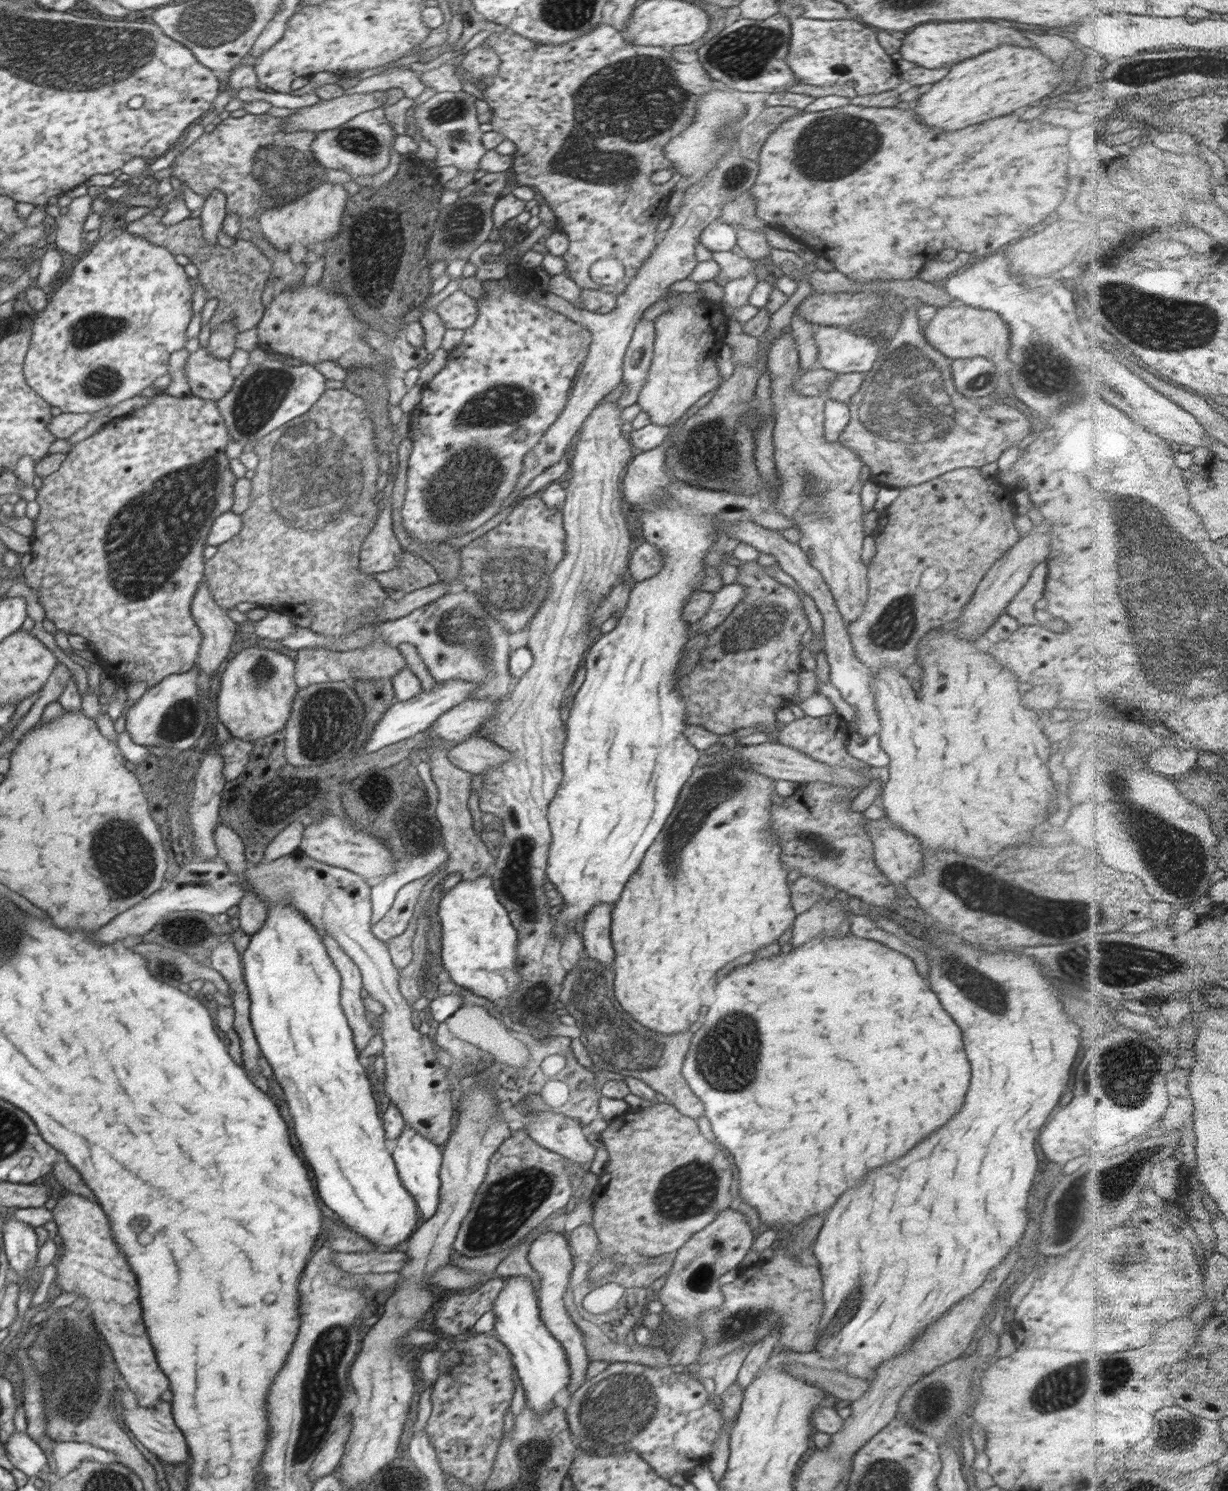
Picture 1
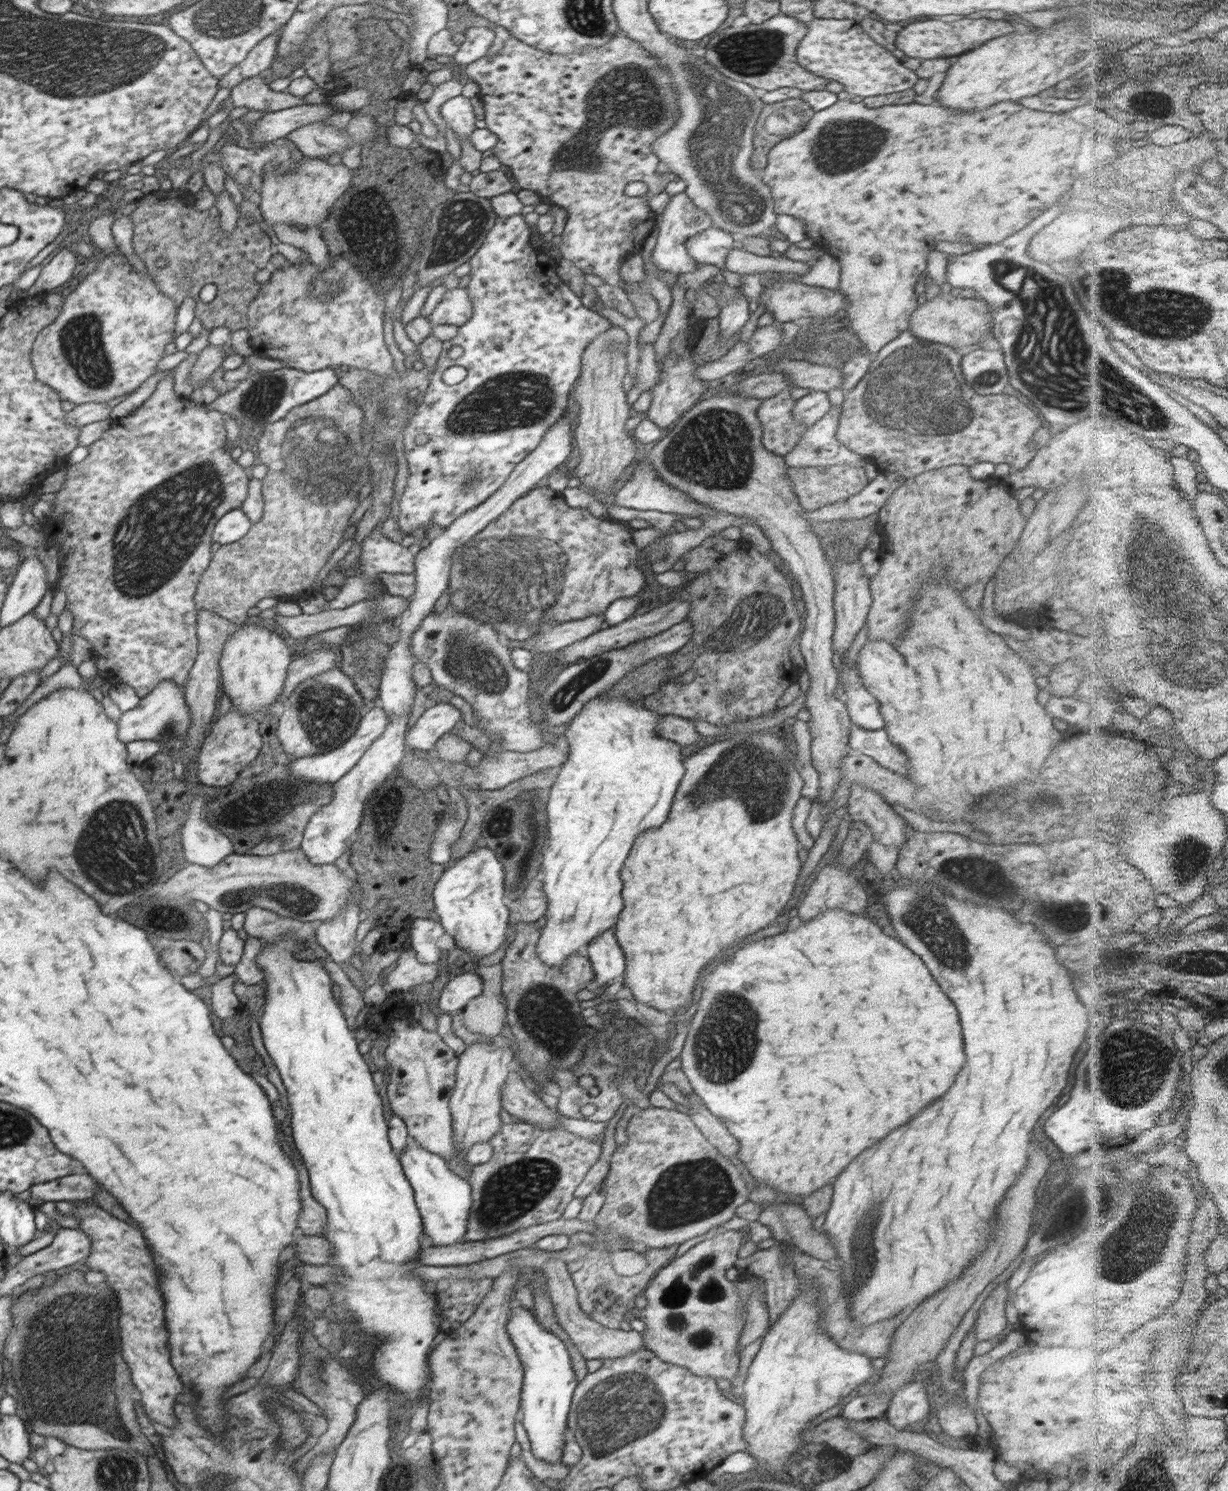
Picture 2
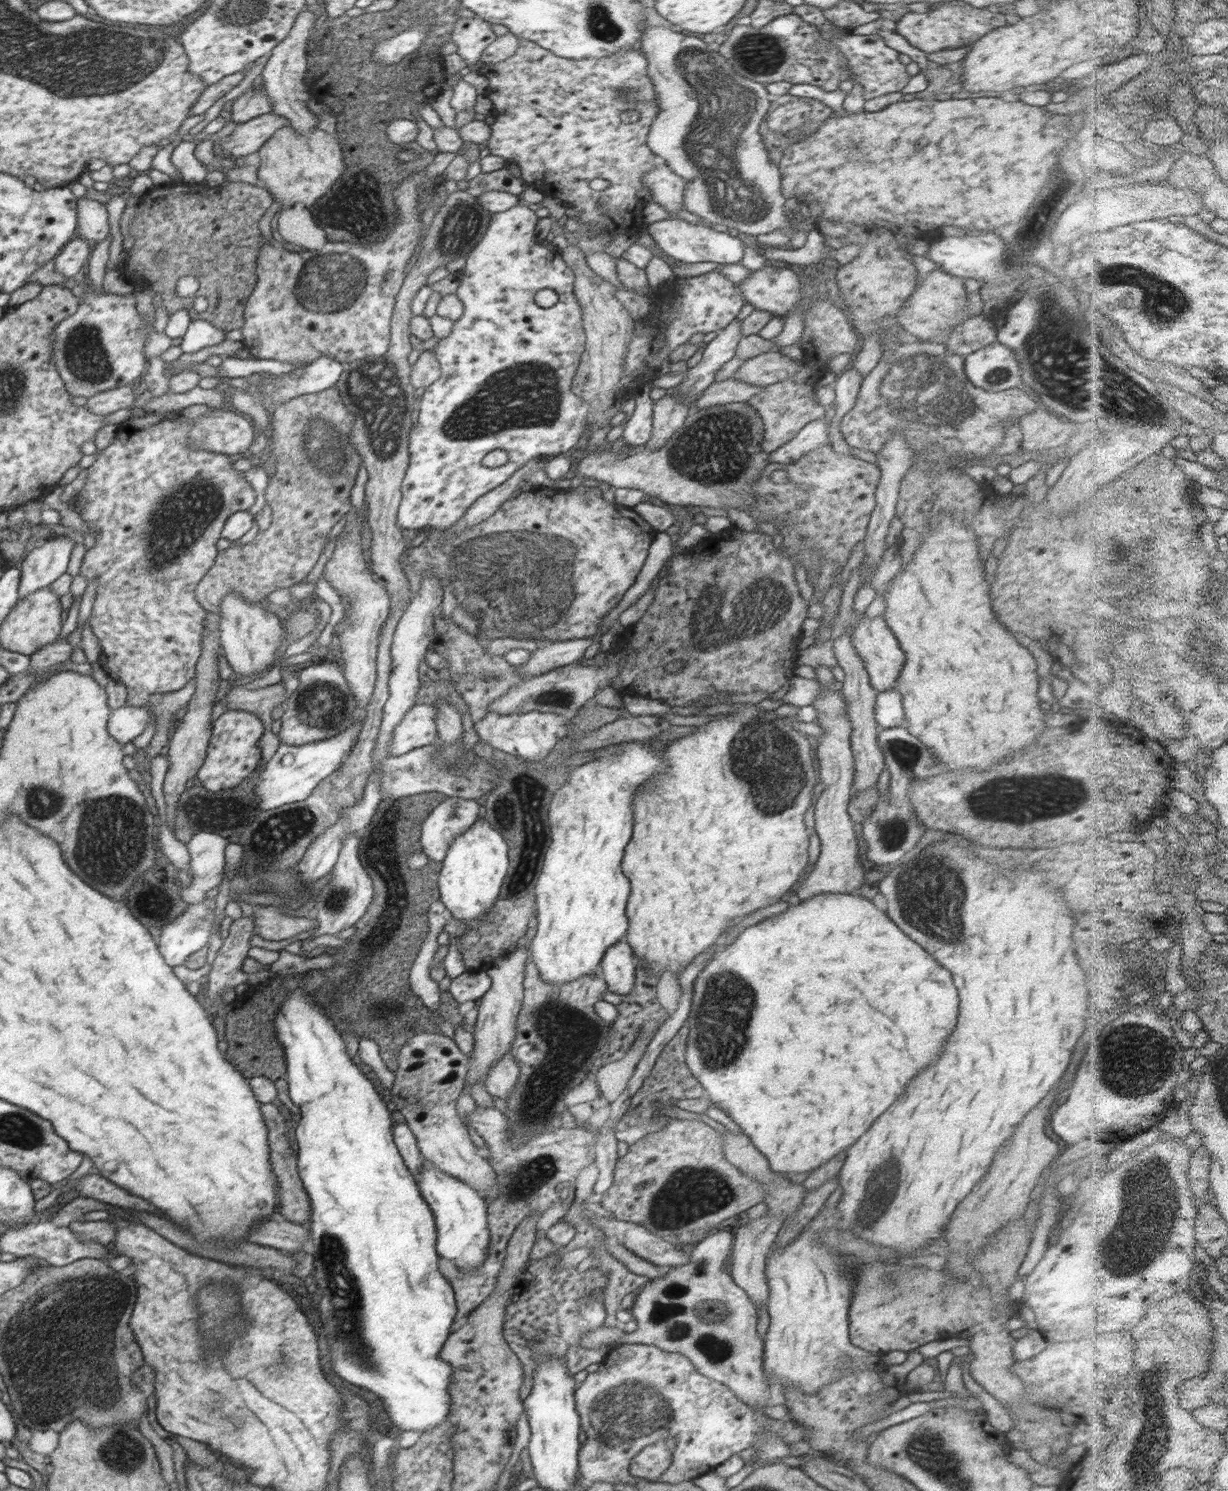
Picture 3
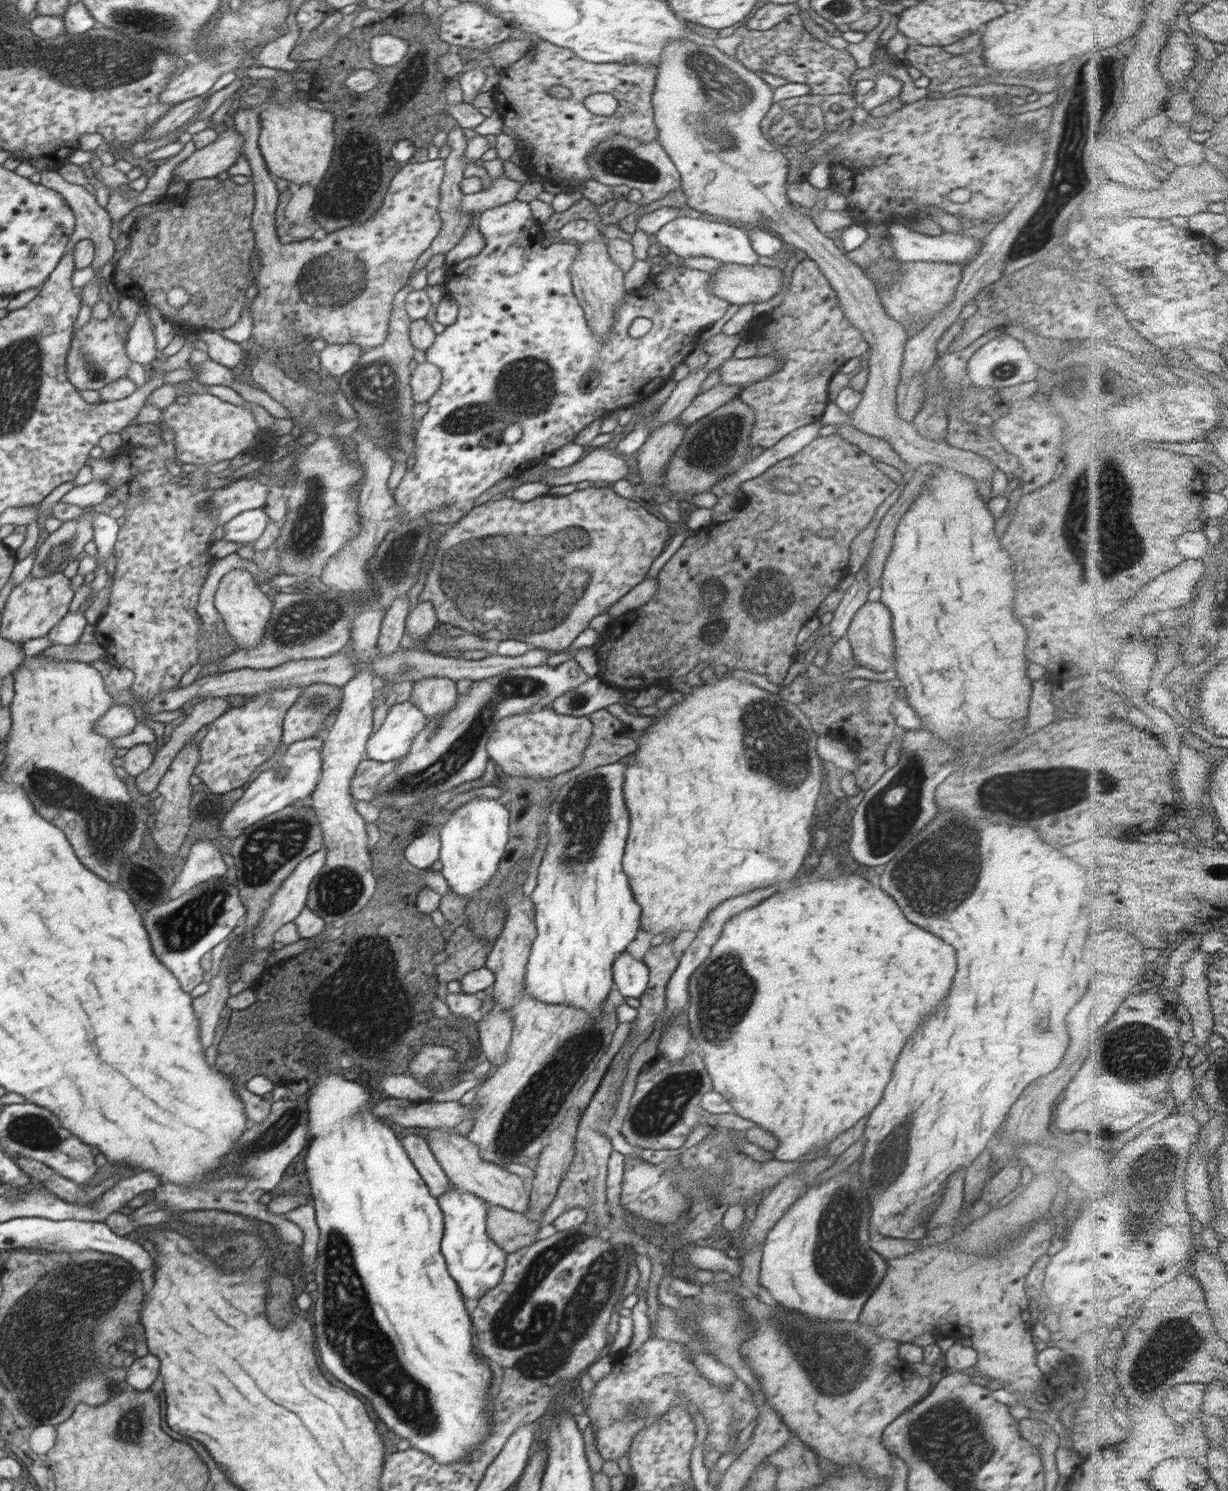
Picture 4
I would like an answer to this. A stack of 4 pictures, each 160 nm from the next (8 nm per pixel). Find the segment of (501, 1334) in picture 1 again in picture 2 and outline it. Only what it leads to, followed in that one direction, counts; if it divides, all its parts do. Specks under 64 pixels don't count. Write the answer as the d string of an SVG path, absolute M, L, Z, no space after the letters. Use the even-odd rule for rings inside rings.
M519 1303L512 1304L507 1331L523 1368L522 1424L531 1444L531 1452L539 1460L552 1464L562 1463L565 1437L570 1431L567 1424L568 1413L579 1383L572 1369L570 1354L565 1343L554 1333L547 1331L532 1312Z

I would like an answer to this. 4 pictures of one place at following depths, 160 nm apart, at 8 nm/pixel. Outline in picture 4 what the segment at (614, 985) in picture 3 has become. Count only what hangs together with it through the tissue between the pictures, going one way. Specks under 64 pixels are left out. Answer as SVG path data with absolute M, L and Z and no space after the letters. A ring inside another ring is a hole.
M621 952L612 967L614 988L624 997L640 998L649 981L649 968L642 960L637 960L628 953Z

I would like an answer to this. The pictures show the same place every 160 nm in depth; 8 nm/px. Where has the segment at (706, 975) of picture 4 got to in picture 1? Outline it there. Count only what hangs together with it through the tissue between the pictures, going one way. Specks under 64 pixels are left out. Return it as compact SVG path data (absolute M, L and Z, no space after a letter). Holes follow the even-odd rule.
M849 934L844 936L819 936L819 938L811 938L808 942L805 942L802 946L798 948L793 948L790 952L786 953L786 956L782 956L783 953L778 953L778 956L770 958L770 960L758 960L750 966L742 966L740 970L728 974L716 988L716 1002L708 1008L706 1012L706 1018L704 1018L704 1024L702 1028L694 1034L692 1042L690 1043L690 1048L686 1053L684 1059L684 1065L682 1066L682 1076L686 1080L688 1087L692 1090L692 1093L698 1098L698 1100L703 1104L704 1115L710 1121L710 1126L712 1126L712 1131L716 1137L716 1140L724 1145L728 1149L728 1152L732 1154L734 1159L734 1166L738 1168L738 1188L736 1188L736 1194L742 1198L742 1205L744 1201L746 1205L750 1205L756 1212L765 1226L783 1226L784 1229L792 1229L792 1227L804 1222L806 1218L810 1218L812 1215L819 1215L820 1213L826 1213L826 1210L830 1210L836 1200L850 1188L858 1186L864 1176L872 1170L872 1168L878 1168L886 1162L892 1162L896 1158L900 1158L902 1154L906 1154L906 1150L914 1148L918 1142L922 1142L926 1136L930 1136L932 1132L936 1132L938 1128L942 1128L964 1104L964 1096L968 1092L968 1084L970 1084L970 1064L966 1060L966 1054L964 1054L964 1043L962 1040L962 1033L960 1027L952 1020L952 1017L942 1008L940 1001L938 1000L938 995L931 989L930 982L925 978L920 976L920 973L916 969L916 965L910 957L907 957L903 953L890 949L886 945L882 945L877 941L872 941L868 937L866 939L861 937L856 937ZM778 1100L814 1100L814 1102L778 1102Z

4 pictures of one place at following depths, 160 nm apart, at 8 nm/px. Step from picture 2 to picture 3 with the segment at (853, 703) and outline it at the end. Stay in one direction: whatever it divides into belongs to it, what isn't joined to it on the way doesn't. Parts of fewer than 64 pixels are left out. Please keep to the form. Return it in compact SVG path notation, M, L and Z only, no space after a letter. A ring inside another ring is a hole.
M896 690L884 691L876 695L874 716L880 729L890 729L905 725L902 710L902 695Z

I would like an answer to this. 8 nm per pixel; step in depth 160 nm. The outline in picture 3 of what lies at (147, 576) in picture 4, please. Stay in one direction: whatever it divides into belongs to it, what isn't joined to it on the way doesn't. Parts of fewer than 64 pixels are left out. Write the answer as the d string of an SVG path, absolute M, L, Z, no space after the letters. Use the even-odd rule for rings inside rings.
M146 411L145 415L136 418L129 418L123 425L119 426L112 443L97 452L95 463L86 469L86 484L78 492L77 498L85 498L85 505L78 510L81 518L95 526L95 542L92 548L88 549L84 555L79 574L86 577L89 583L95 576L98 576L98 588L96 588L96 598L90 616L90 626L93 633L99 638L102 645L101 659L103 665L112 668L116 678L122 680L126 685L127 699L126 707L148 707L151 710L151 720L148 729L142 735L136 737L132 744L137 748L145 748L150 744L156 733L157 720L152 710L152 705L148 697L152 694L165 694L166 692L176 692L184 688L190 680L195 678L196 664L202 654L203 626L208 617L204 608L196 601L196 588L199 580L208 572L208 569L215 563L215 558L219 553L216 549L216 542L221 538L221 530L229 516L239 510L249 510L256 500L256 495L252 485L242 471L234 469L230 455L210 452L204 449L193 449L187 443L189 432L191 431L192 421L179 422L180 417L177 412L153 413Z

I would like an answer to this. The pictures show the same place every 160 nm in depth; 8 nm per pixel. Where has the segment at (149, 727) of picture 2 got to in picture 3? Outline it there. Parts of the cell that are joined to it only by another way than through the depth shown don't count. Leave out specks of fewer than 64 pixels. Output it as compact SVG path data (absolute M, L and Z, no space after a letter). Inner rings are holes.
M121 706L112 711L108 720L108 734L124 745L133 742L150 725L151 710L148 707Z

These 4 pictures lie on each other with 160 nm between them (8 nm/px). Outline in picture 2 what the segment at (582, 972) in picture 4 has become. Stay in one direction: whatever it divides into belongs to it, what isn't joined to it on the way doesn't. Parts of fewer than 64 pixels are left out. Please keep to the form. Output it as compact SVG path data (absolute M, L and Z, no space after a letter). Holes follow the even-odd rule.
M604 689L600 694L597 694L594 698L586 702L572 719L572 722L568 724L563 738L568 742L569 755L560 768L558 768L557 781L548 788L546 814L549 818L549 823L547 824L549 828L549 841L548 848L543 852L539 877L543 882L543 891L547 898L546 910L544 910L546 924L541 928L535 952L539 956L539 960L543 960L550 966L560 966L570 955L585 953L584 948L586 948L592 939L598 937L605 930L614 928L618 914L620 914L624 906L622 898L623 880L620 876L620 870L623 868L623 864L630 854L636 838L644 830L662 826L662 822L666 820L666 816L670 812L677 788L685 773L685 758L682 755L682 748L684 746L674 741L660 738L660 736L654 734L654 729L656 729L661 716L655 711L644 707L643 700L630 700L630 698L608 696L609 689Z

